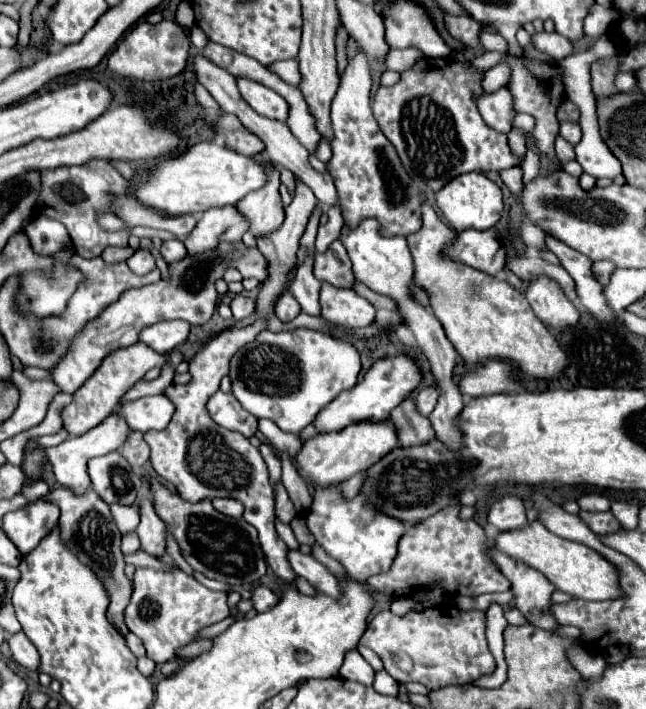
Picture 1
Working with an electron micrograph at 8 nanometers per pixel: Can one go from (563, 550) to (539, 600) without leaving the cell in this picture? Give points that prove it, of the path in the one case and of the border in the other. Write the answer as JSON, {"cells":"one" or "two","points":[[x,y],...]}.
{"cells":"two","points":[[526,565],[543,574],[547,581],[550,581],[550,584],[555,586],[556,590]]}

